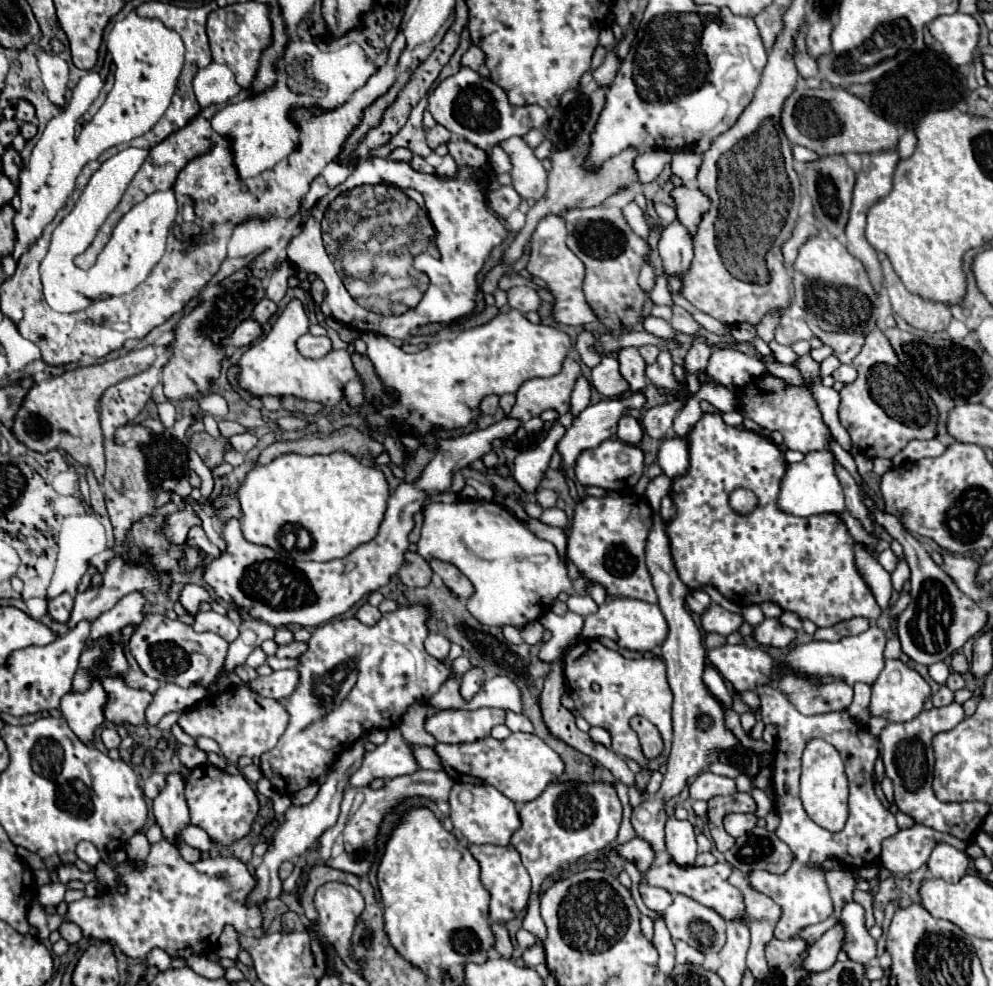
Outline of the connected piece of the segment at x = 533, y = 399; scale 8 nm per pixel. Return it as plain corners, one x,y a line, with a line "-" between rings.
568,356
556,376
526,380
518,390
518,402
514,404
510,416
526,422
540,416
548,408
556,410
558,414
566,414
570,410
570,394
578,374
580,364

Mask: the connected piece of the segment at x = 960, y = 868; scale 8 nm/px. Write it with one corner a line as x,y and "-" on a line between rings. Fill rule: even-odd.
940,844
930,854
928,870
936,878
942,878
946,882
958,882
966,874
968,864
970,860
962,850
948,844

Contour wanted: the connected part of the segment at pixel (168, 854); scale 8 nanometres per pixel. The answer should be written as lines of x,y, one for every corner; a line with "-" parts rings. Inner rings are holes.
160,840
150,844
150,854
144,860
144,868
130,868
128,872
120,874
120,882
124,882
126,892
116,892
112,894
98,894
94,898
82,898
76,902
68,904
66,914
46,914
44,906
40,902
32,902
28,908
28,922
38,930
38,938
48,944
50,932
58,930
62,922
74,922
80,926
84,938
94,938
94,940
110,940
116,944
122,954
126,954
132,960
146,960
148,952
154,948
164,950
172,958
190,958
190,956
206,956
208,952
214,952
218,946
218,938
224,930
224,926
234,926
236,932
248,932
250,922
260,922
262,910
252,904
248,906
248,896
256,884
254,876
248,872
246,864
234,856
218,856
218,858
204,858
194,864
188,864
180,852
176,850
174,844
168,840

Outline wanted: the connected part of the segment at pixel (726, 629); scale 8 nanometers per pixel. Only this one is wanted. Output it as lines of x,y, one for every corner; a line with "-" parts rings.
710,604
704,614
700,616
700,624
706,632
718,632
722,636
728,636
732,632
736,632
742,624
742,616
724,610
718,604

